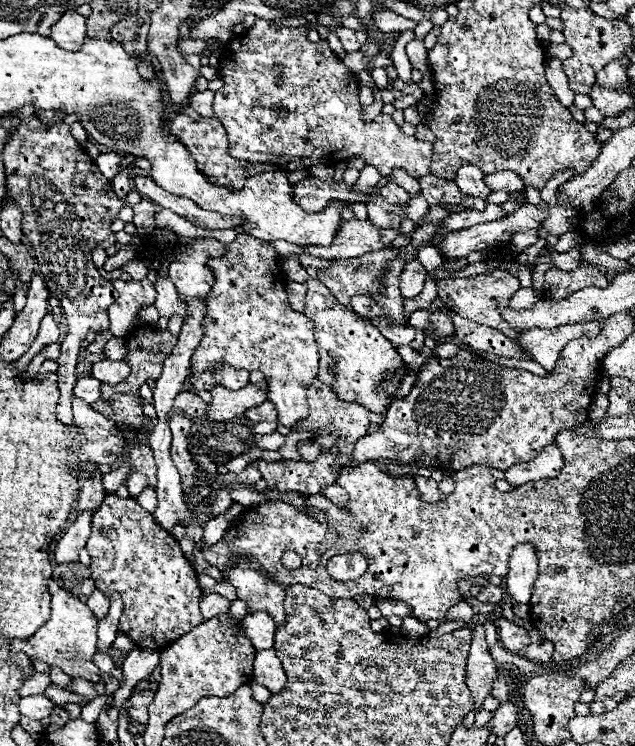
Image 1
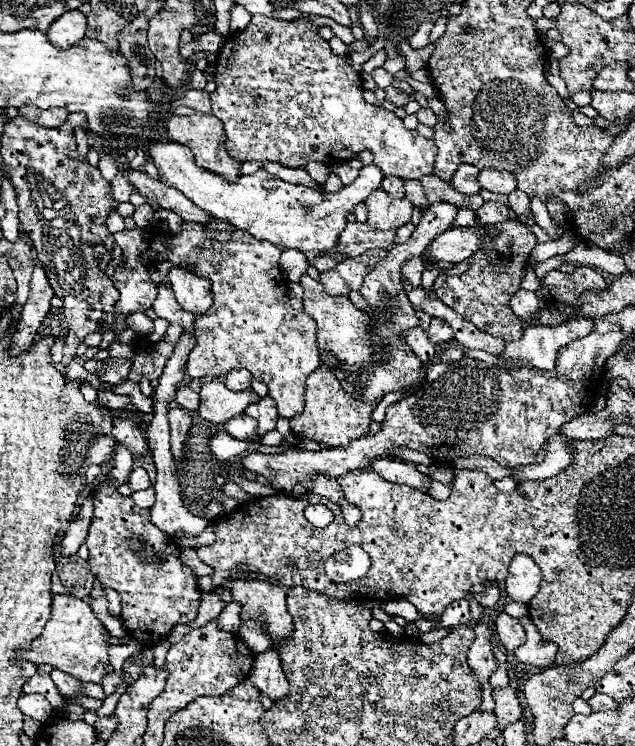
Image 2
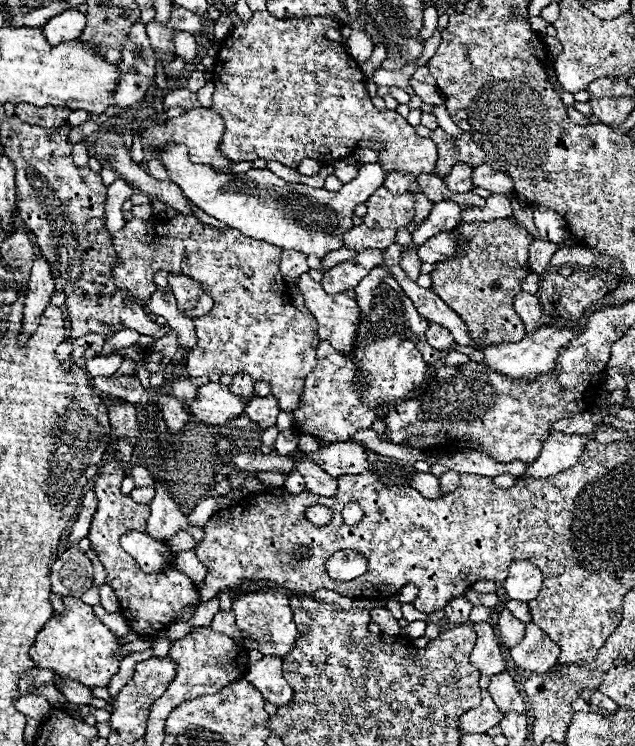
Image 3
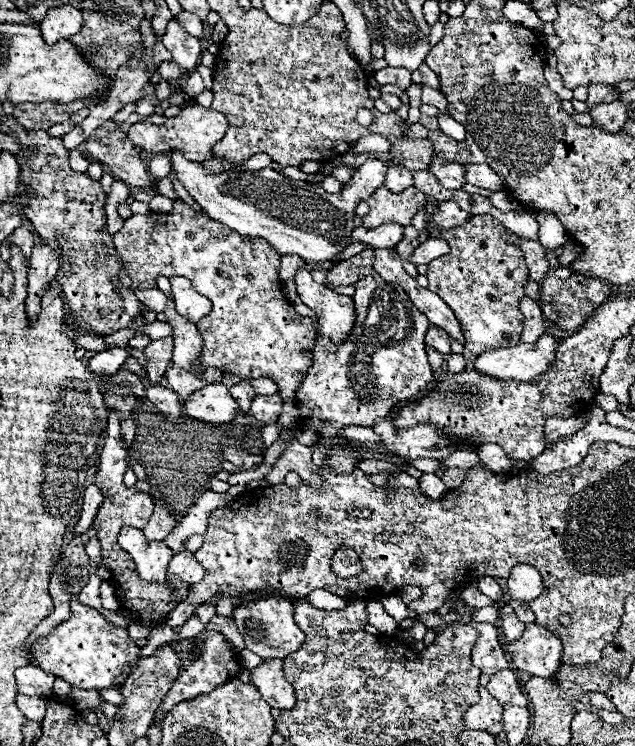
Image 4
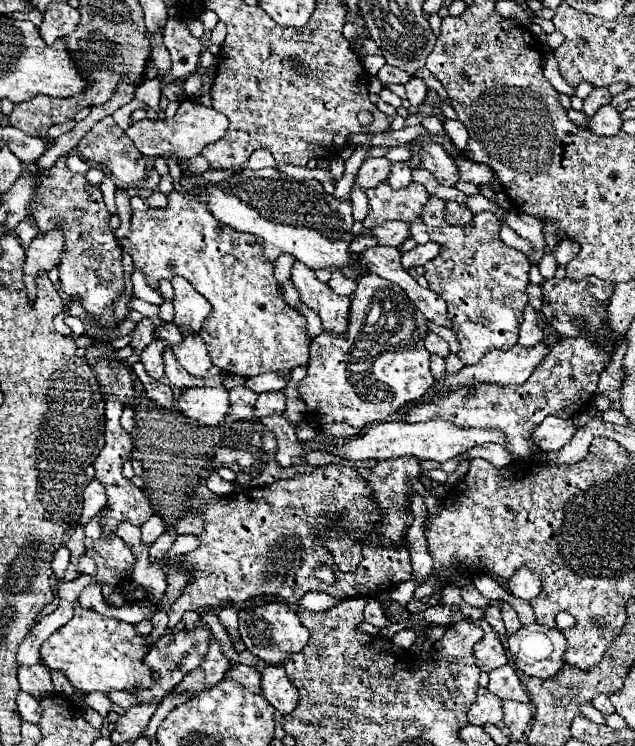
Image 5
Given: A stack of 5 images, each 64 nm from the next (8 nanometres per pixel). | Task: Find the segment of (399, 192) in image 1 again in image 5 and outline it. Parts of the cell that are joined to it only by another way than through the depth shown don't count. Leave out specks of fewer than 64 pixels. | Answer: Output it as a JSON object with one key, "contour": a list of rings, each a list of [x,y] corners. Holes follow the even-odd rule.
{"contour":[[[394,162],[392,170],[390,170],[390,176],[388,176],[388,184],[394,190],[402,190],[402,188],[406,188],[412,182],[410,174],[412,174],[412,170],[408,168],[406,162]]]}

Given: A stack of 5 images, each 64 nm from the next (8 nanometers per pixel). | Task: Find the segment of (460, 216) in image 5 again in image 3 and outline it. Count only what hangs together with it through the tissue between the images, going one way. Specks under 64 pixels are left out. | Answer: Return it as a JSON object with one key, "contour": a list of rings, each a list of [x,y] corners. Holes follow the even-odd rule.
{"contour":[[[436,202],[426,220],[414,230],[408,246],[388,246],[384,260],[362,278],[356,286],[356,300],[362,310],[362,322],[358,328],[356,350],[350,356],[338,354],[328,342],[320,342],[316,348],[318,366],[308,374],[304,394],[298,410],[294,410],[294,428],[302,434],[310,434],[322,442],[348,442],[356,430],[372,428],[376,420],[376,408],[386,400],[386,408],[410,396],[418,388],[426,374],[428,364],[416,350],[416,336],[426,332],[428,322],[414,310],[410,298],[406,298],[400,284],[388,274],[386,268],[400,264],[404,248],[418,250],[428,238],[438,232],[448,232],[458,226],[462,208],[456,202]]]}

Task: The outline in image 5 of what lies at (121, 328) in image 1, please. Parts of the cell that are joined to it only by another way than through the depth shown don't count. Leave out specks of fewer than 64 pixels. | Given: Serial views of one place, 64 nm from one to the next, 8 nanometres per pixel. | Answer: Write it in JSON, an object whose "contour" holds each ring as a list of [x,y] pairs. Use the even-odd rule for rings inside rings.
{"contour":[[[176,190],[168,196],[168,208],[148,208],[146,212],[134,212],[130,218],[130,230],[132,232],[126,238],[120,238],[118,244],[130,254],[134,268],[142,270],[148,286],[158,288],[158,280],[182,276],[212,304],[211,322],[204,323],[198,332],[206,342],[212,366],[234,376],[252,378],[264,372],[290,374],[296,366],[308,364],[312,338],[306,330],[306,318],[282,300],[280,286],[274,278],[274,262],[264,258],[262,238],[238,234],[236,230],[230,230],[222,222],[214,220],[214,216],[206,210],[206,196],[202,198],[190,192],[180,194]]]}

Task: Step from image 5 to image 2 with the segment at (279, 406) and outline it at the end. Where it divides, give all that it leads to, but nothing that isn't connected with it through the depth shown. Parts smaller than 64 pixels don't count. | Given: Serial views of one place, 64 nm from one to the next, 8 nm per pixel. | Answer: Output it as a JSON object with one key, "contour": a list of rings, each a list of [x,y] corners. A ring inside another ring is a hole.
{"contour":[[[270,396],[262,398],[260,402],[256,404],[250,404],[250,408],[246,408],[244,412],[246,416],[252,416],[258,420],[258,428],[256,428],[256,434],[262,436],[270,430],[276,430],[276,420],[278,420],[278,410],[274,406],[274,400]]]}

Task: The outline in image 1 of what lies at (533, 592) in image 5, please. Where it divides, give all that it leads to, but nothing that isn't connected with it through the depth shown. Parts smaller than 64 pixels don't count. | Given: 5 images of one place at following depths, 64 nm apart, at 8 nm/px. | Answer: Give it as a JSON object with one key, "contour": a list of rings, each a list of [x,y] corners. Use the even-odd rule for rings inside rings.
{"contour":[[[518,544],[510,552],[510,572],[506,576],[508,594],[518,604],[530,604],[532,584],[538,578],[538,550],[534,544]]]}

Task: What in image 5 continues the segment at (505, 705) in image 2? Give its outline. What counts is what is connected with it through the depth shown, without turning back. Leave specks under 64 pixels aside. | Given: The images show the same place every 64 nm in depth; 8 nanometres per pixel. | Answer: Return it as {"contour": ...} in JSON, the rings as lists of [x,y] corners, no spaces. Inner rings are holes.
{"contour":[[[502,666],[490,672],[490,684],[488,690],[496,694],[502,700],[514,700],[514,702],[530,702],[528,694],[522,690],[520,680],[512,666]]]}

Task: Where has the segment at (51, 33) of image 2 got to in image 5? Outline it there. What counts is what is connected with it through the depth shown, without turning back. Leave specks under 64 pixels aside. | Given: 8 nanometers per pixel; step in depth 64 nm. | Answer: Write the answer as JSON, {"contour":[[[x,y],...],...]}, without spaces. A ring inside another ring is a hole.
{"contour":[[[52,2],[44,12],[44,20],[38,26],[40,34],[46,44],[52,44],[58,38],[74,32],[80,22],[80,14],[76,8],[68,6],[66,2]]]}

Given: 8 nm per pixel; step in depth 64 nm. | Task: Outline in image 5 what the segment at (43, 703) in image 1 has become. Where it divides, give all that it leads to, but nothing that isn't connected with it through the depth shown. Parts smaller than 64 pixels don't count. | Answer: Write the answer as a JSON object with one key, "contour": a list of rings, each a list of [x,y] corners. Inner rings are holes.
{"contour":[[[20,692],[16,696],[16,706],[18,706],[18,712],[22,716],[24,722],[32,722],[32,724],[38,724],[40,716],[42,716],[42,706],[38,704],[38,700],[26,692]]]}

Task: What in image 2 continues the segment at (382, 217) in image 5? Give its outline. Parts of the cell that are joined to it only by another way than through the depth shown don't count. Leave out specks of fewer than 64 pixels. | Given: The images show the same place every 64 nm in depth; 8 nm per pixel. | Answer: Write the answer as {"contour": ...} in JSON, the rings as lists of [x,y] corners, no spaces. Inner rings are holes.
{"contour":[[[374,190],[364,204],[368,206],[368,224],[378,230],[396,230],[404,226],[410,222],[414,208],[410,200],[388,198],[388,194],[382,190]]]}

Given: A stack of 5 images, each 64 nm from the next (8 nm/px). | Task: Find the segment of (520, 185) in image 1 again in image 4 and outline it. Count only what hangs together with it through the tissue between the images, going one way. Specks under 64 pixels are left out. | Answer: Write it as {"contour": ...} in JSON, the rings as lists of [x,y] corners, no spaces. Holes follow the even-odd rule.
{"contour":[[[466,164],[466,182],[490,192],[506,190],[506,180],[488,164]]]}

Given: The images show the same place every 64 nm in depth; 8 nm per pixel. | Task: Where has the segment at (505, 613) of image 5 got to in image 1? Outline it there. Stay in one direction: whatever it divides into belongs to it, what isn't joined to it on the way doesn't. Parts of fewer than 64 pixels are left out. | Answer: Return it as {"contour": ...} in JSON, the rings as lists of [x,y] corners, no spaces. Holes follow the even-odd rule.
{"contour":[[[504,618],[498,620],[498,634],[500,634],[504,648],[510,652],[520,652],[530,644],[528,632],[524,628],[512,624],[510,620],[504,620]]]}

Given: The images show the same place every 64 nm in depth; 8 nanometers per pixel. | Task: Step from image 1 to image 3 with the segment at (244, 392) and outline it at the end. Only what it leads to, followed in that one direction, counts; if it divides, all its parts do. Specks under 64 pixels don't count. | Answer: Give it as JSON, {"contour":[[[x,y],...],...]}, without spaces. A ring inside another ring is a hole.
{"contour":[[[208,382],[198,388],[198,398],[190,404],[190,414],[208,424],[228,424],[240,416],[248,400],[232,394],[228,386],[220,382]]]}

